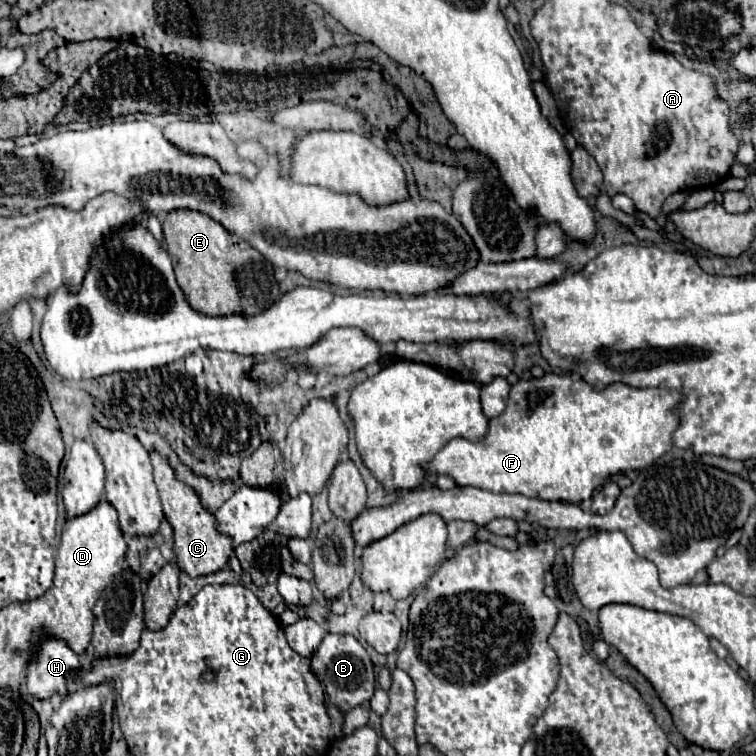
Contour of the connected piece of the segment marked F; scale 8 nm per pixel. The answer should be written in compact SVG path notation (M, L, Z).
M548 373L542 379L520 379L510 389L510 397L508 397L504 413L500 413L498 417L490 419L486 437L482 437L480 441L468 441L464 437L454 437L452 441L448 441L448 445L444 445L438 451L438 455L430 463L426 463L426 471L430 475L448 475L460 487L478 487L478 489L488 489L492 493L520 493L524 497L536 497L536 499L546 499L546 501L582 503L610 475L616 475L616 473L622 473L622 471L632 471L632 469L642 469L646 465L652 465L666 451L670 451L670 447L672 447L672 433L678 427L678 417L672 413L672 407L674 407L674 403L680 401L680 397L682 395L678 391L634 389L630 385L624 385L624 383L612 383L604 391L594 391L586 381L582 381L580 377L572 377L572 375L554 375L554 373Z

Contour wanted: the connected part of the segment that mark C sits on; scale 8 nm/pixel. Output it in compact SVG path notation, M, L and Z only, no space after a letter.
M152 453L150 457L152 457L152 465L154 465L154 483L160 493L164 517L174 529L174 553L176 553L178 567L184 573L188 573L190 577L210 575L210 573L224 569L228 559L234 555L232 539L216 531L214 515L208 513L208 509L200 503L196 493L186 483L176 479L172 467L158 453Z

